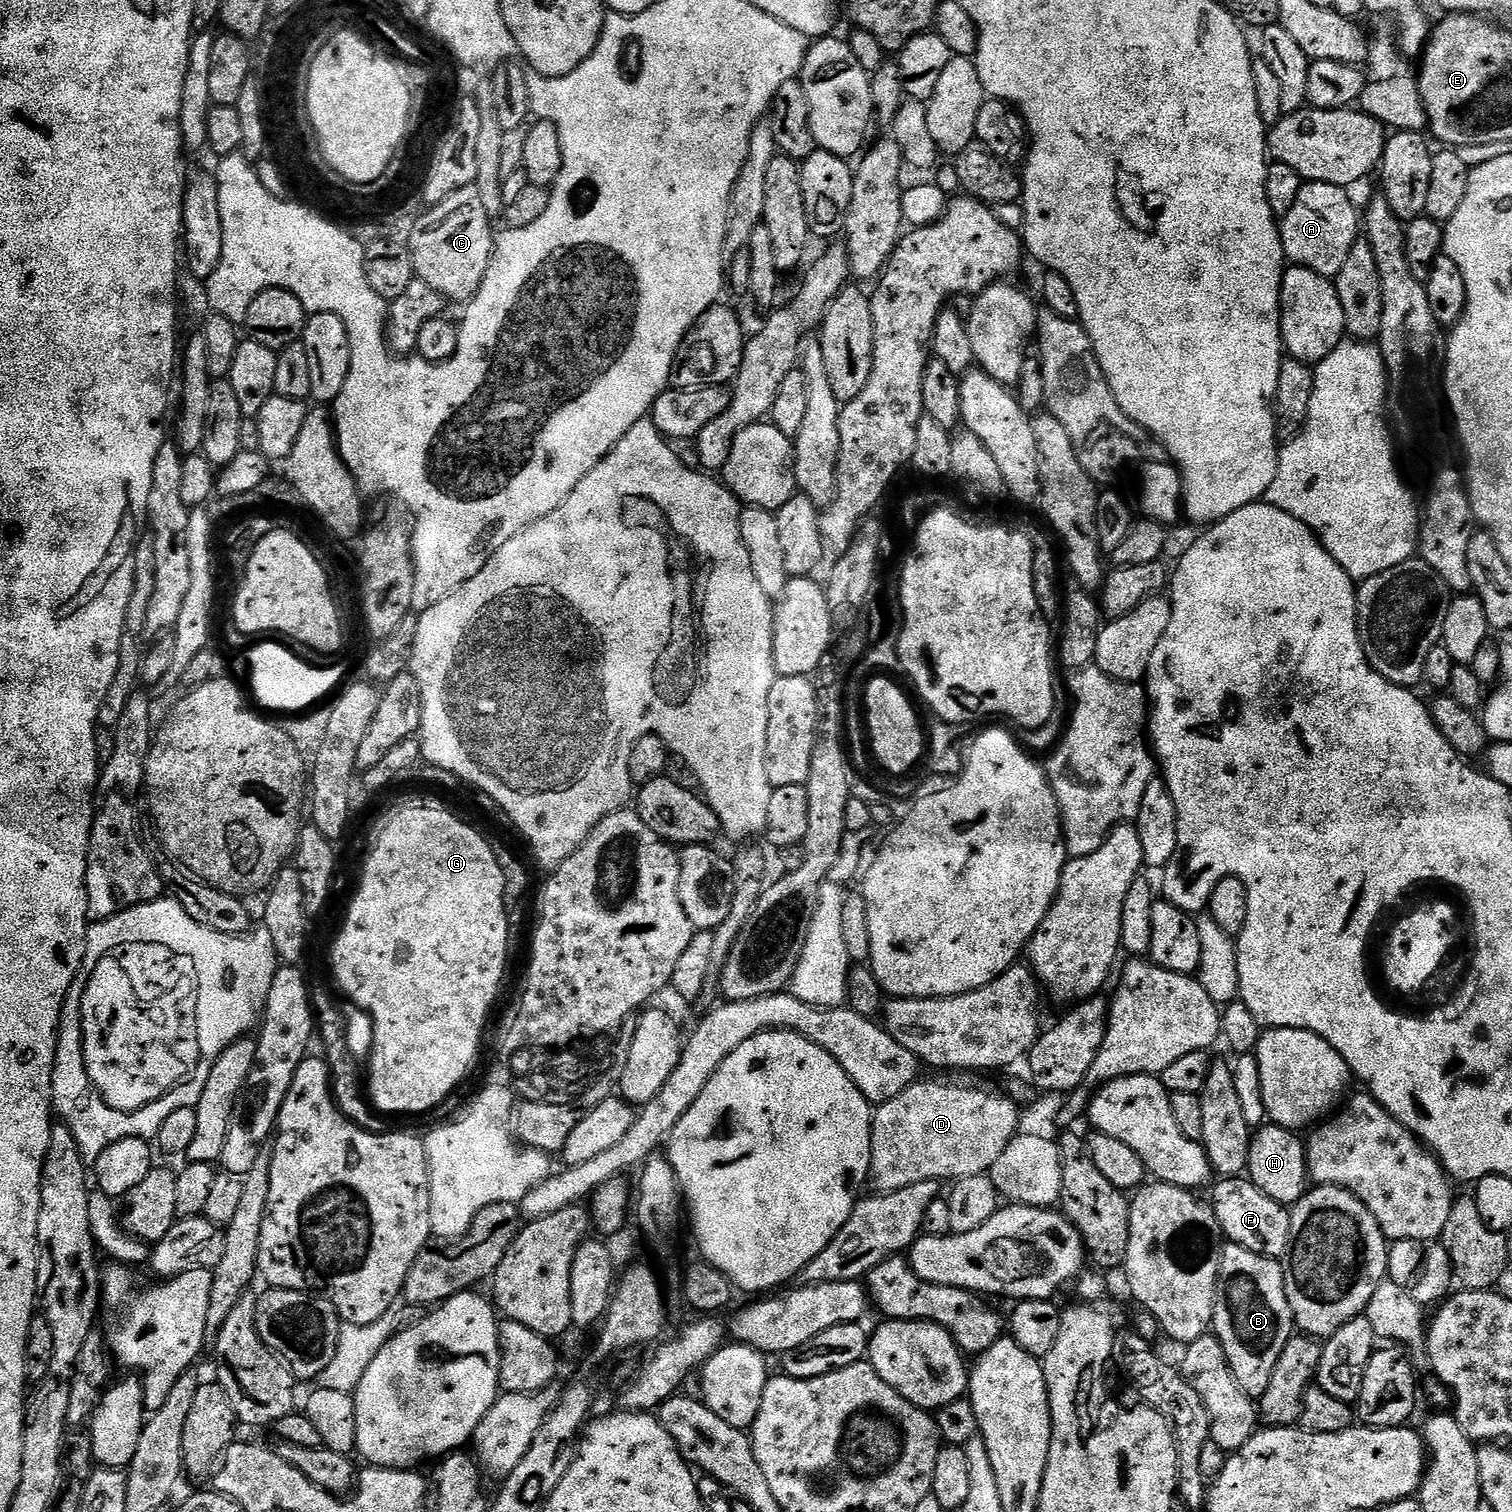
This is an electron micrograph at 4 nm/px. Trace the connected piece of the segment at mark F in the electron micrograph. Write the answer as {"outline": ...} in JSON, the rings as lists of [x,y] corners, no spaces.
{"outline":[[[1220,1178],[1215,1184],[1210,1203],[1220,1223],[1221,1233],[1231,1243],[1254,1254],[1273,1258],[1287,1257],[1291,1211],[1285,1205],[1274,1202],[1274,1198],[1262,1194],[1262,1190],[1258,1190],[1258,1186],[1254,1186],[1247,1178]]]}

